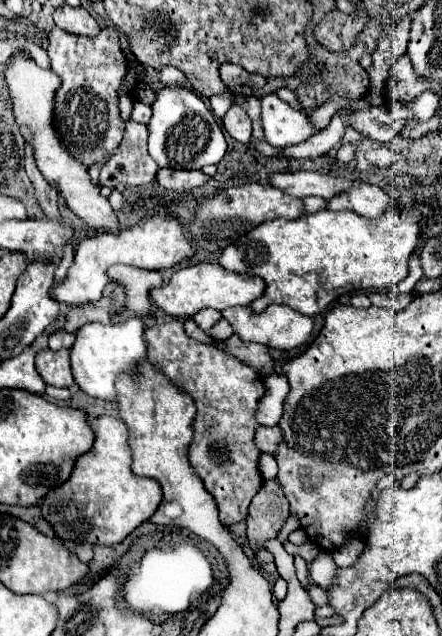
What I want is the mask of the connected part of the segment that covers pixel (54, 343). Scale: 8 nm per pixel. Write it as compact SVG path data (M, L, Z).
M56 330L48 336L48 346L54 348L54 350L60 350L60 348L70 348L74 344L74 334L70 332L64 332L64 330Z

